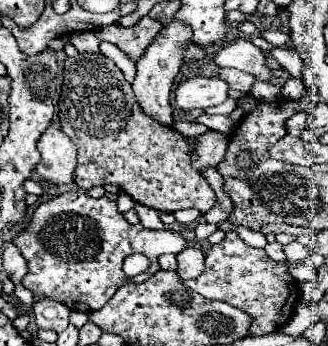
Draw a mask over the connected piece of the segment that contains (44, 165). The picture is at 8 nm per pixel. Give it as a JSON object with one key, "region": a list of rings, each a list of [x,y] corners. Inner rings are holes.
{"region":[[[51,125],[41,135],[41,139],[37,141],[37,149],[41,153],[41,163],[35,167],[35,173],[39,177],[55,185],[73,181],[73,171],[77,163],[77,147],[61,131],[59,125]]]}

